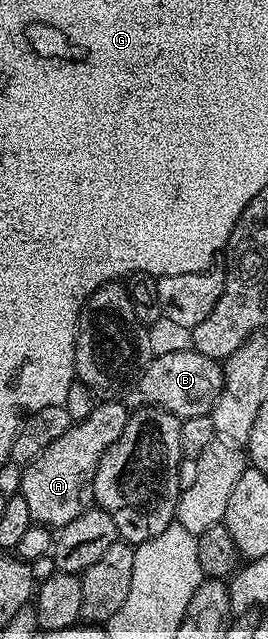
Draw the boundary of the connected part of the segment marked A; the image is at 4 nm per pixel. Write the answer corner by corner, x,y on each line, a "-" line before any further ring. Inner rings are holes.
109,398
98,403
87,418
74,423
67,434
55,438
39,458
22,467
19,495
27,502
34,525
60,530
94,503
93,483
99,462
119,434
123,434
123,426
127,426
129,421
130,409
121,402
120,399

